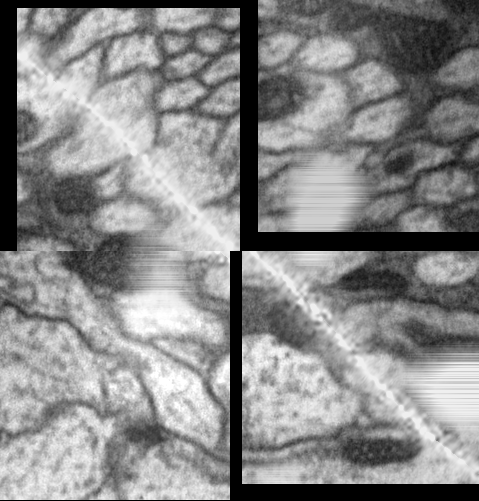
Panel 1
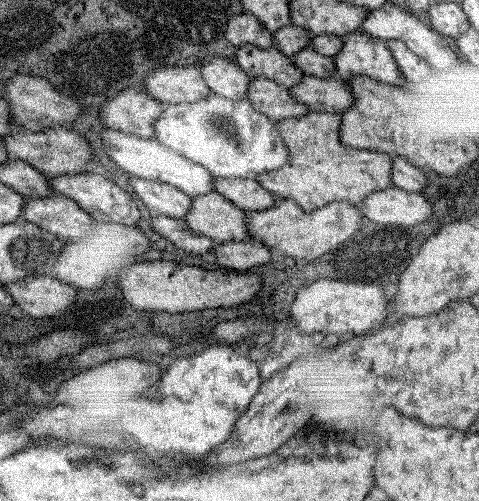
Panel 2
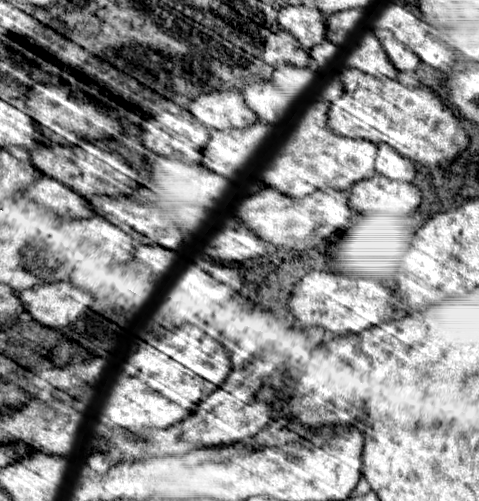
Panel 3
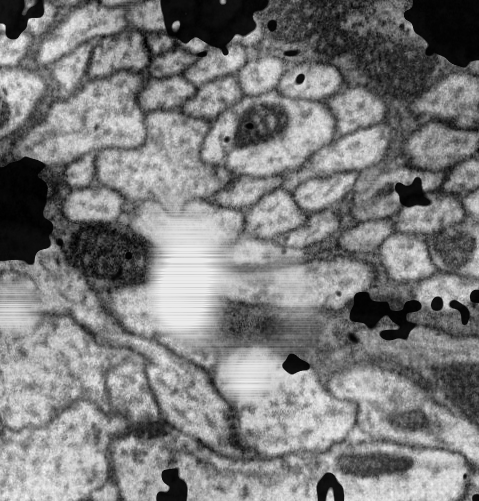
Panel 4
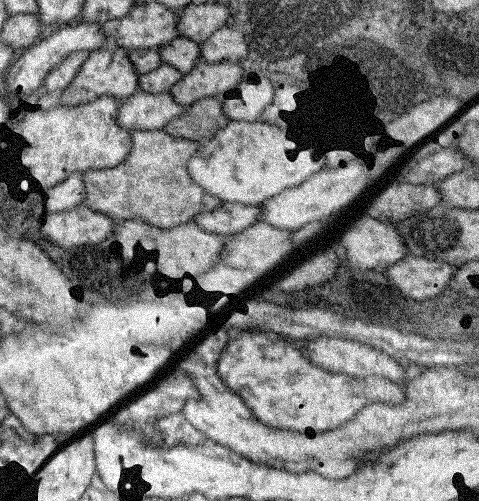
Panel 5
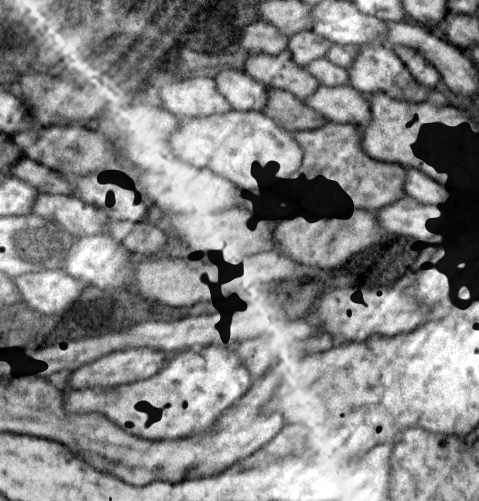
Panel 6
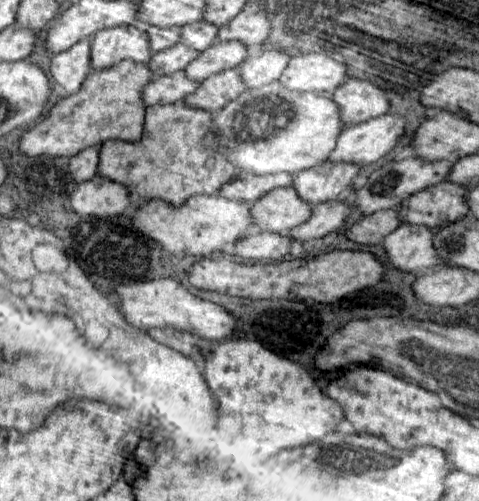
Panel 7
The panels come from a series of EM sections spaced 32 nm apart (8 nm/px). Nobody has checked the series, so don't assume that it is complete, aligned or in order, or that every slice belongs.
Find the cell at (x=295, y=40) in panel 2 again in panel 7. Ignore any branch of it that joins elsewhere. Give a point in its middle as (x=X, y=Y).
(x=200, y=35)

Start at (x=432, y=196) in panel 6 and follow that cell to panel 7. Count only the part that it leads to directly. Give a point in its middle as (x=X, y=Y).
(x=83, y=166)

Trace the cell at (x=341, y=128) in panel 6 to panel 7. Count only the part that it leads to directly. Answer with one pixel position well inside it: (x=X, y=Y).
(x=169, y=164)

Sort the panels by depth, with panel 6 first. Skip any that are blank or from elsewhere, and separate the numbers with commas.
6, 5, 3, 2, 4, 1, 7

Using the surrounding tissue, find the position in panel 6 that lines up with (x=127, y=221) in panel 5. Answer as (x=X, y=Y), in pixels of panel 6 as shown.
(x=361, y=211)

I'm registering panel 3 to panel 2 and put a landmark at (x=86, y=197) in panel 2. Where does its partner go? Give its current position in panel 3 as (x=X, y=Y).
(x=120, y=217)

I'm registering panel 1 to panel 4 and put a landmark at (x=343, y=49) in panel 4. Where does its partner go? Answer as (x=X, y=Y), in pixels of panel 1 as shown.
(x=354, y=24)

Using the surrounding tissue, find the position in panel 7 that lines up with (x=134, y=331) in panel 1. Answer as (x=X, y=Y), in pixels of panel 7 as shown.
(x=131, y=323)

